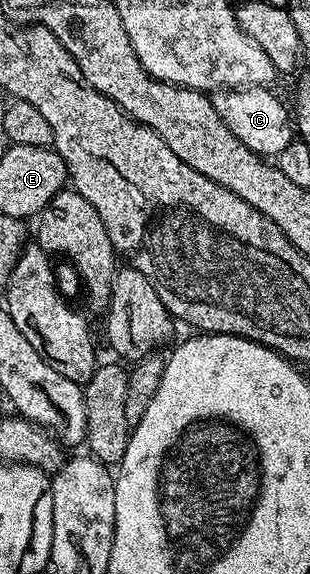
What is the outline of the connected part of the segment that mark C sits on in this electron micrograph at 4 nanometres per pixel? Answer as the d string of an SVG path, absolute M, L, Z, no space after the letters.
M248 88L245 90L221 90L211 97L218 118L226 122L230 134L238 138L251 152L265 158L279 157L282 150L294 139L294 120L290 108L274 96L268 88Z

